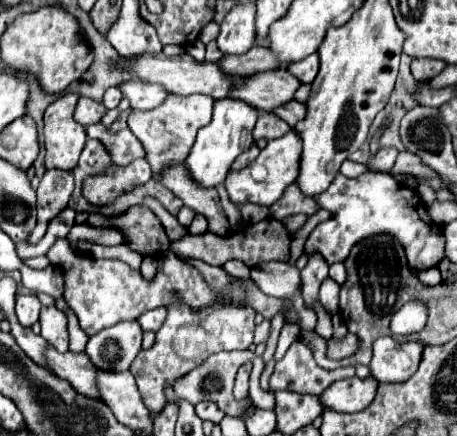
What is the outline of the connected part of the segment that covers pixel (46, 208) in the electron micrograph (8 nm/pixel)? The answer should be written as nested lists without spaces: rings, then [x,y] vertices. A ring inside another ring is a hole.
[[[46,170],[36,190],[38,192],[38,224],[28,238],[30,244],[38,244],[42,236],[46,234],[48,222],[66,208],[72,196],[72,188],[74,188],[74,178],[70,172]]]

